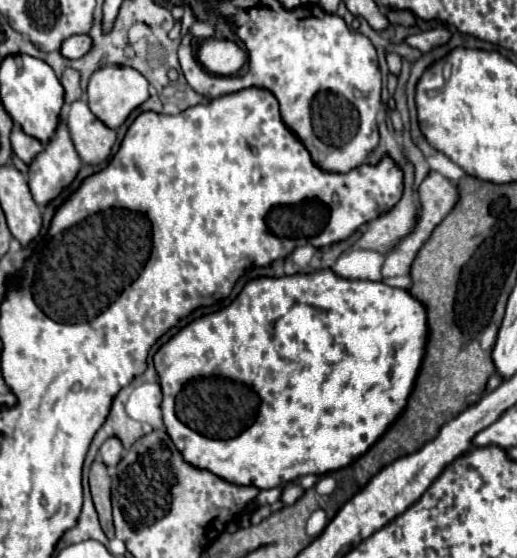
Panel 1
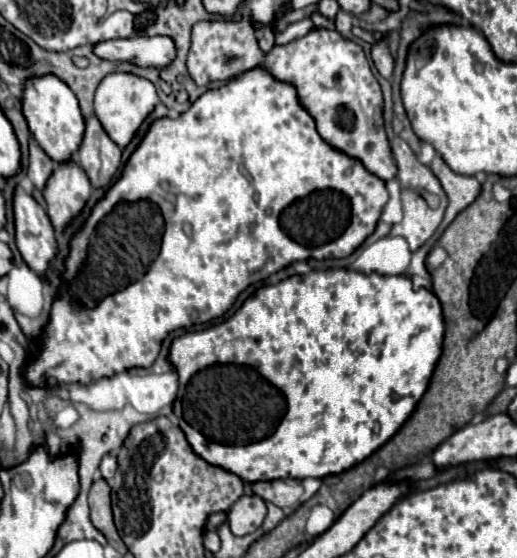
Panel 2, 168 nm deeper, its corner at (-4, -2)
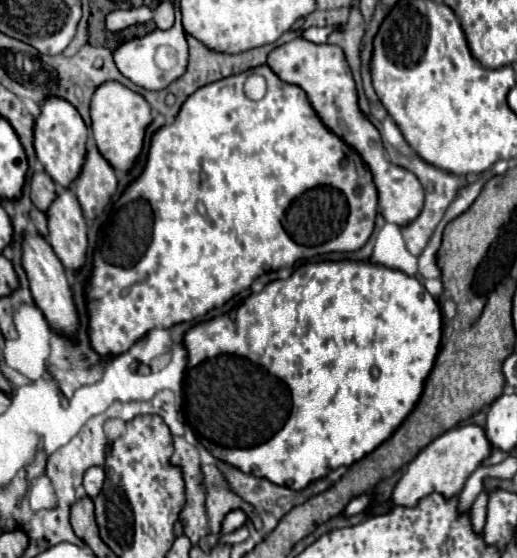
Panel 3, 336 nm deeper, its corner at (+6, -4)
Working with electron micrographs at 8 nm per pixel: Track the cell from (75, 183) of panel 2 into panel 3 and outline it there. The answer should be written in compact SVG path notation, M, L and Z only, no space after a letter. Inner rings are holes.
M59 188L47 212L49 244L69 272L79 272L87 256L87 222L81 206L69 188Z

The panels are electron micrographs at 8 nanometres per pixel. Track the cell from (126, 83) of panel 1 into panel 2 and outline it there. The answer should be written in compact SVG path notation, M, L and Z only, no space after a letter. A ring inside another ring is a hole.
M115 72L115 74L109 74L107 78L103 78L103 82L97 86L95 114L101 122L101 126L105 128L105 132L111 136L111 140L119 148L125 148L129 144L129 140L135 136L141 122L147 118L147 114L155 108L157 102L159 102L157 90L149 80L139 78L135 74L127 74L127 72Z

